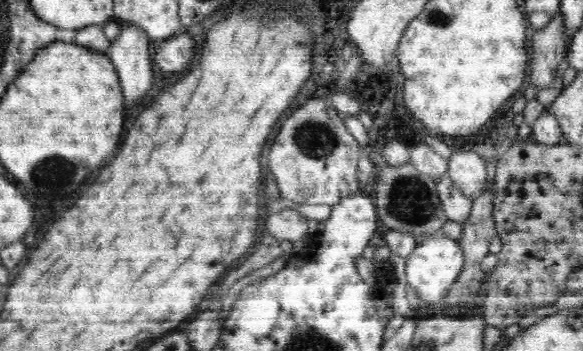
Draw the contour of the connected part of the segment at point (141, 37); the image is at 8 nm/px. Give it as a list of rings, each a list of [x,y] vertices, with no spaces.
[[[131,26],[127,31],[123,27],[122,35],[110,45],[108,55],[115,66],[122,92],[125,95],[125,105],[146,104],[149,89],[153,85],[155,67],[149,54],[149,43],[145,37],[146,31]]]

